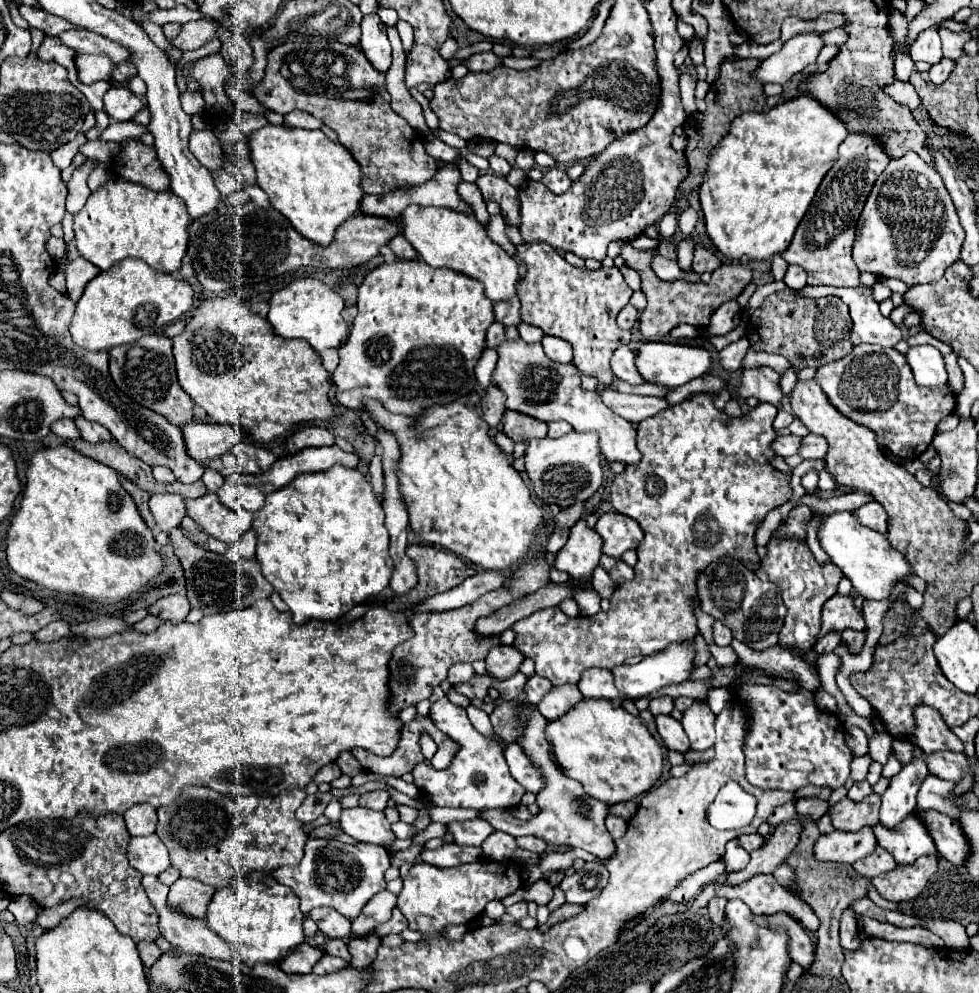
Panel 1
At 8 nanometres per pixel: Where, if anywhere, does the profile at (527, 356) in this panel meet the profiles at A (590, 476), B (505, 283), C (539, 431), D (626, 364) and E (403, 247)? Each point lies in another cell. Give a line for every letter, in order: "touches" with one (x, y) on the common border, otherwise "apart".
A: touches (598, 439)
B: apart
C: touches (528, 415)
D: apart
E: apart

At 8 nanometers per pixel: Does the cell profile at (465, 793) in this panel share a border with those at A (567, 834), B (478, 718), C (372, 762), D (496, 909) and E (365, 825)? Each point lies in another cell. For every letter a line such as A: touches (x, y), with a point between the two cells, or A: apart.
A: touches (495, 808)
B: touches (475, 727)
C: touches (415, 765)
D: apart
E: apart

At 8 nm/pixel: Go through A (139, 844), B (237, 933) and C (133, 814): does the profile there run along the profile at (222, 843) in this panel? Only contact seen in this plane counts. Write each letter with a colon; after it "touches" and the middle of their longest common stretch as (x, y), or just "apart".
A: touches (164, 846)
B: touches (244, 876)
C: touches (157, 820)

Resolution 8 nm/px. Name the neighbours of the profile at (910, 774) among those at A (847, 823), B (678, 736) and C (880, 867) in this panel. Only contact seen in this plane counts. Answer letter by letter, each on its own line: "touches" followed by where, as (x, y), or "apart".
A: touches (879, 809)
B: apart
C: apart

